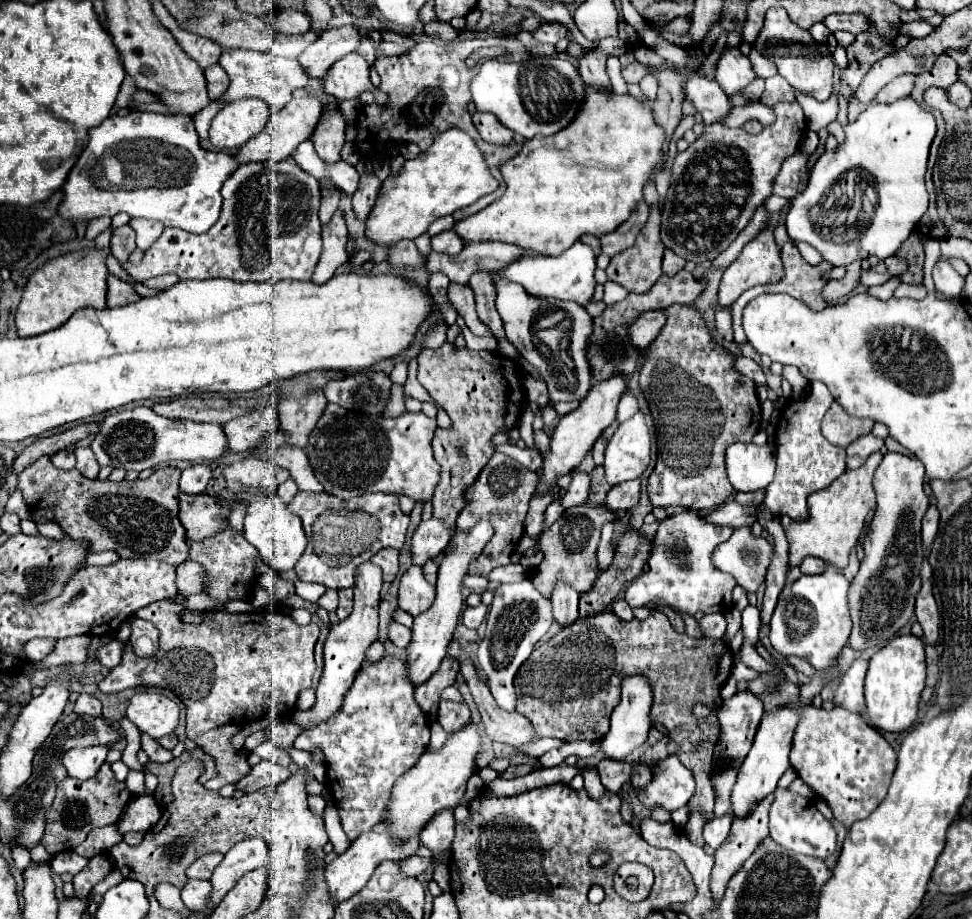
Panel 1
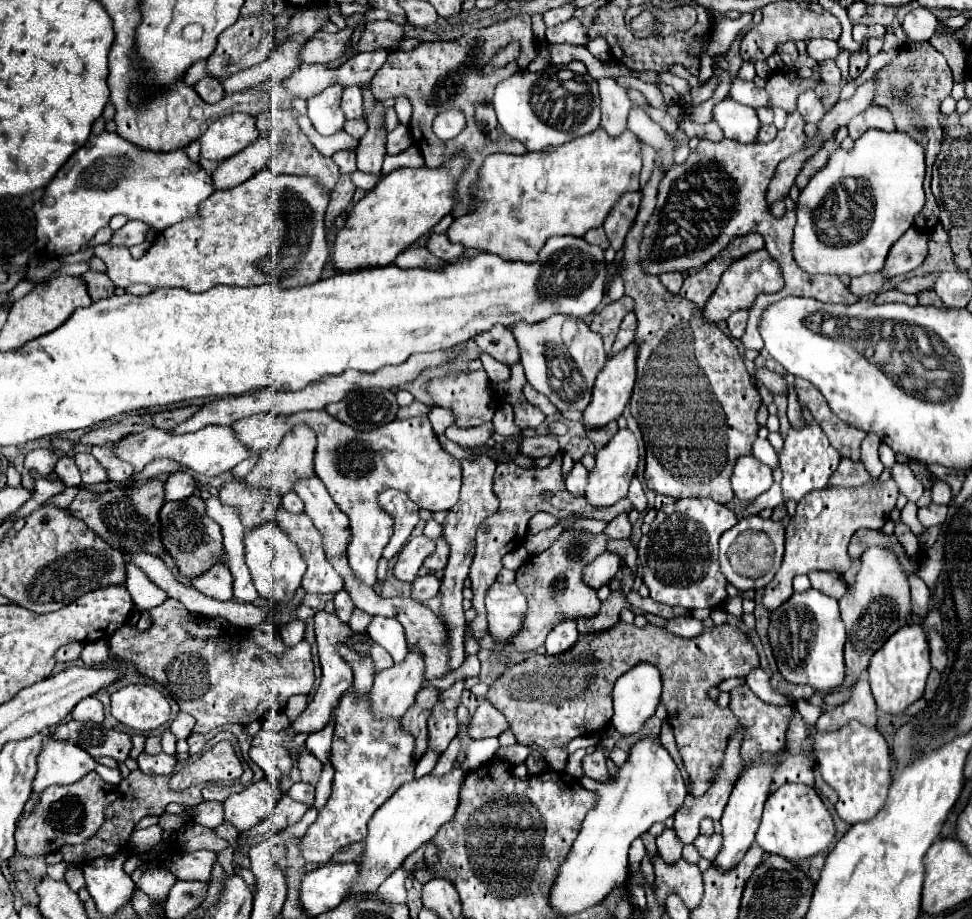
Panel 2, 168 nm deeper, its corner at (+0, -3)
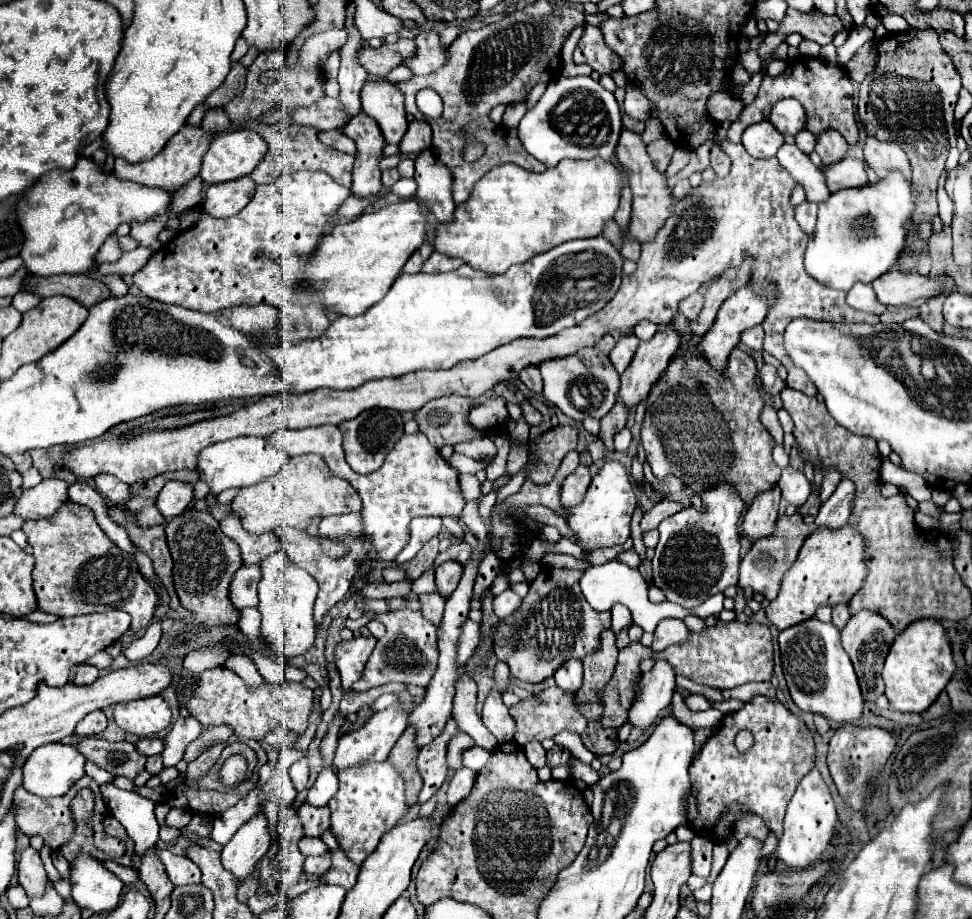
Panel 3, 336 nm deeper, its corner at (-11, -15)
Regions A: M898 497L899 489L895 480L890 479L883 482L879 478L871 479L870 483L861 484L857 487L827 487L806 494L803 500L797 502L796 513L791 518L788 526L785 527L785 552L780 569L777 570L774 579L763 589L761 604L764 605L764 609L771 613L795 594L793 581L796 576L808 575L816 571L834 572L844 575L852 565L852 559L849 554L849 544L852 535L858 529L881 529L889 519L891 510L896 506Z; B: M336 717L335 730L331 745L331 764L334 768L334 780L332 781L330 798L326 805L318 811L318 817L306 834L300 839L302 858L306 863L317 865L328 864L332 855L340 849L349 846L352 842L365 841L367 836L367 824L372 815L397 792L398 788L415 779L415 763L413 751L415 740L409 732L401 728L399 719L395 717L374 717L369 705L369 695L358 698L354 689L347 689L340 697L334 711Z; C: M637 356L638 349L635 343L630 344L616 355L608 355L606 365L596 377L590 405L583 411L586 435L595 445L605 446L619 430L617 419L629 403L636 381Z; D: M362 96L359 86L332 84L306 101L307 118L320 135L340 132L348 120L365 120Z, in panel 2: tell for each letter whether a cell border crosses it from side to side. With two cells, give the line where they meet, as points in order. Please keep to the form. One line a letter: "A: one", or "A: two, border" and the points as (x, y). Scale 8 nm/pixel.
A: one
B: one
C: two, border (616, 421), (611, 420), (598, 427), (585, 427)
D: two, border (345, 87), (340, 96), (340, 108), (343, 117), (347, 120)

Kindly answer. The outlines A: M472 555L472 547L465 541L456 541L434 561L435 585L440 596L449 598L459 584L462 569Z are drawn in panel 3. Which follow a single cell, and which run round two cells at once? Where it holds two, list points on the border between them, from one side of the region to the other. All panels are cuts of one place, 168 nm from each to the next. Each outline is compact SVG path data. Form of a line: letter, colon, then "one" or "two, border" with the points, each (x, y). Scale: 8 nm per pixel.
A: two, border (463, 565), (458, 562), (445, 561), (435, 567)

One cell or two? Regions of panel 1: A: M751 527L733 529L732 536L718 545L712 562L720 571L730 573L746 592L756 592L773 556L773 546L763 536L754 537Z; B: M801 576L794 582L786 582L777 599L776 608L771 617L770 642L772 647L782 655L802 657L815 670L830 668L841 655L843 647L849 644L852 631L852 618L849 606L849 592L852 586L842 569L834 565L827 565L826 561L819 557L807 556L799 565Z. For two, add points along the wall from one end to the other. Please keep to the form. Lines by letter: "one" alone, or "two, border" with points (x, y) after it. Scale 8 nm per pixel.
A: one
B: two, border (828, 565), (818, 573), (801, 574)

